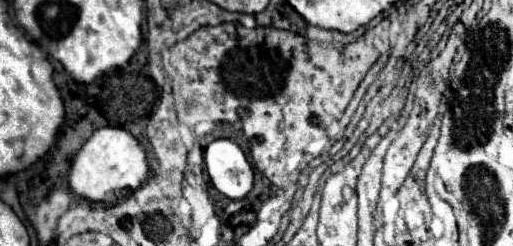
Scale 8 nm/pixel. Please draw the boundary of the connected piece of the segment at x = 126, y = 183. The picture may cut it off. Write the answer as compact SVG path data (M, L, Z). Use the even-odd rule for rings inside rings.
M102 127L74 155L68 169L68 185L72 193L98 203L112 203L112 193L118 189L138 189L148 177L148 159L144 147L134 135L122 127Z

